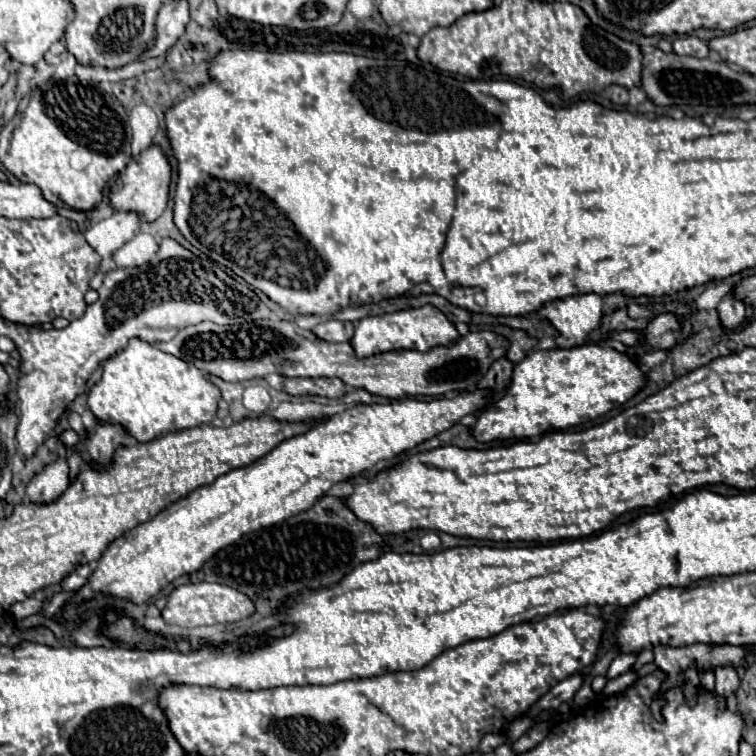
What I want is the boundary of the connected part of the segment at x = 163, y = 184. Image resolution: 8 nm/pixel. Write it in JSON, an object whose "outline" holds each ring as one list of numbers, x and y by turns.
{"outline":[[149,146,147,150,132,158,125,172,117,176,109,192,109,204,117,212,135,212,143,222,153,222,163,214,167,206,169,182,171,182,171,166,165,154,161,152,159,146]]}

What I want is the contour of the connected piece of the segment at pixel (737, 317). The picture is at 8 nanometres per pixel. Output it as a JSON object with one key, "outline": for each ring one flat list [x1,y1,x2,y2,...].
{"outline":[[729,292,717,306,719,310,719,316,721,316,721,322,727,330,735,330,743,324,745,320,745,312,747,312,747,304,743,300,737,300,733,296,733,292]]}

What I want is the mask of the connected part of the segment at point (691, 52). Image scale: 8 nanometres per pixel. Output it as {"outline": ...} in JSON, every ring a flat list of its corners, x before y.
{"outline":[[683,36,673,40,673,52,685,54,685,56,695,56,695,58,709,58,709,46,707,42,695,38,695,36]]}

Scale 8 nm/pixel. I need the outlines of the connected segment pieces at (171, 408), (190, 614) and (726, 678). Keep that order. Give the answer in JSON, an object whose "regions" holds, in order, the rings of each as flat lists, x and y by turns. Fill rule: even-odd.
{"regions":[[[133,338,123,352,107,360,103,378,87,396,87,408,99,422,121,424,137,442,149,442,159,434,209,424,217,414,219,398,219,390,201,370]],[[197,582,197,584,183,584,181,588,175,588,161,614,167,624,175,624,179,628,197,628,197,626,209,626,209,624,239,622,249,618,253,612,255,612,255,604,243,592,231,586]],[[717,666,717,670,715,670,715,678,717,678,717,682,715,682,715,692,719,694,719,696,731,696,735,690,737,690,737,686,739,686,739,676,737,676,737,670,733,668,733,666]]]}

